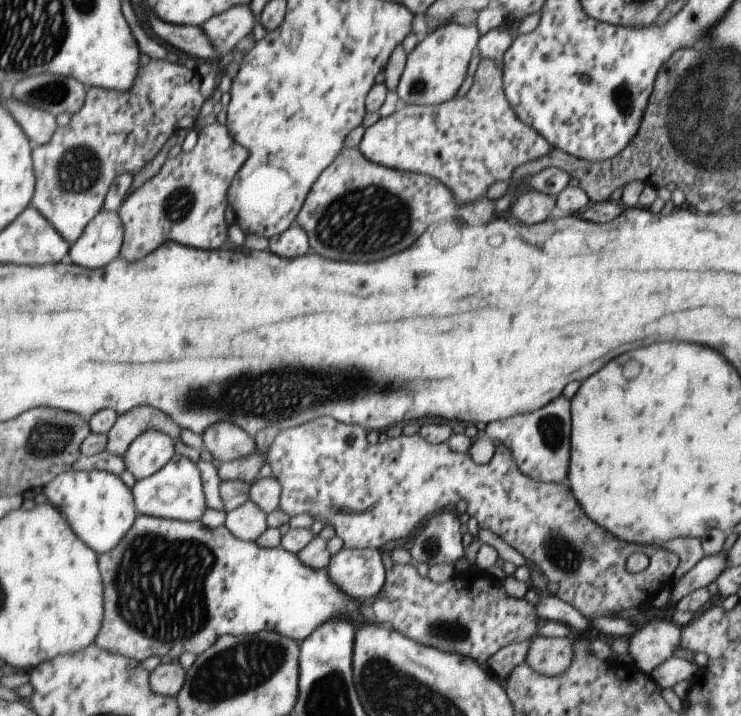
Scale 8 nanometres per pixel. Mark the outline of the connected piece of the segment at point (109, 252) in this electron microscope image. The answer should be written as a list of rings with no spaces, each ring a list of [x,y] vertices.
[[[103,210],[89,222],[81,238],[72,244],[70,260],[75,264],[87,266],[87,268],[103,268],[121,256],[124,242],[124,222],[121,220],[120,214]]]

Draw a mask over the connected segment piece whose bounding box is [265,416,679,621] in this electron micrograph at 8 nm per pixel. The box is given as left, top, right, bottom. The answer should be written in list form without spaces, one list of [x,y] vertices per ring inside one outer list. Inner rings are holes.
[[[315,418],[313,422],[305,422],[297,428],[293,427],[287,430],[278,430],[274,431],[269,436],[267,454],[265,454],[265,462],[269,464],[271,468],[271,477],[275,478],[280,484],[280,501],[278,508],[281,509],[285,514],[288,514],[289,518],[292,516],[297,516],[299,514],[309,514],[313,520],[320,520],[325,525],[333,527],[333,530],[339,538],[342,540],[342,547],[344,549],[362,549],[362,548],[372,548],[379,549],[381,544],[389,542],[391,545],[395,545],[395,540],[401,538],[404,540],[405,536],[409,536],[427,516],[432,516],[447,508],[447,506],[454,506],[463,500],[466,506],[466,513],[468,516],[475,518],[477,522],[477,529],[487,529],[490,532],[493,532],[497,537],[501,538],[505,544],[508,544],[523,556],[523,558],[531,561],[534,566],[539,568],[542,576],[546,578],[547,582],[553,582],[558,584],[557,597],[563,602],[569,603],[573,608],[576,608],[587,621],[591,618],[598,616],[610,616],[613,617],[617,612],[623,612],[627,608],[641,607],[645,605],[645,600],[651,600],[653,596],[651,594],[657,594],[663,584],[669,582],[673,570],[676,570],[677,565],[679,564],[679,558],[674,552],[667,552],[666,550],[661,550],[661,548],[653,548],[653,546],[647,545],[634,545],[633,543],[629,544],[623,542],[621,539],[615,538],[612,534],[607,534],[607,530],[599,528],[597,524],[593,522],[587,522],[587,516],[581,512],[581,508],[577,506],[577,502],[573,500],[571,492],[561,486],[561,484],[553,484],[553,482],[539,482],[533,479],[530,479],[528,475],[521,474],[519,467],[516,465],[515,459],[512,457],[512,452],[508,447],[499,444],[495,447],[495,452],[491,456],[489,462],[483,464],[475,464],[467,453],[457,453],[453,451],[448,443],[429,443],[426,439],[421,438],[420,434],[414,433],[410,436],[397,436],[397,438],[387,438],[385,442],[379,442],[379,444],[369,444],[365,440],[365,428],[363,426],[347,426],[347,424],[341,424],[341,422],[335,422],[333,418]],[[351,436],[353,442],[351,444],[345,444],[345,438]],[[633,552],[639,552],[645,554],[648,558],[648,565],[645,569],[640,572],[633,573],[627,572],[625,570],[625,560],[627,557],[633,554]]]

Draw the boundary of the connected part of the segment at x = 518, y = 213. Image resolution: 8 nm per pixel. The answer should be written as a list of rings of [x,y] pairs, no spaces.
[[[529,190],[517,197],[511,206],[511,216],[521,224],[543,222],[555,206],[555,195]]]

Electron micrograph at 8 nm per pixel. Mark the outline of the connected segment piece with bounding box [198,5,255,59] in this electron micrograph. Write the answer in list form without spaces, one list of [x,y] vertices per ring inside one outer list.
[[[249,5],[233,6],[224,13],[216,14],[198,27],[211,42],[215,54],[221,59],[229,52],[235,52],[235,46],[250,36],[255,26],[255,16],[251,14]]]

